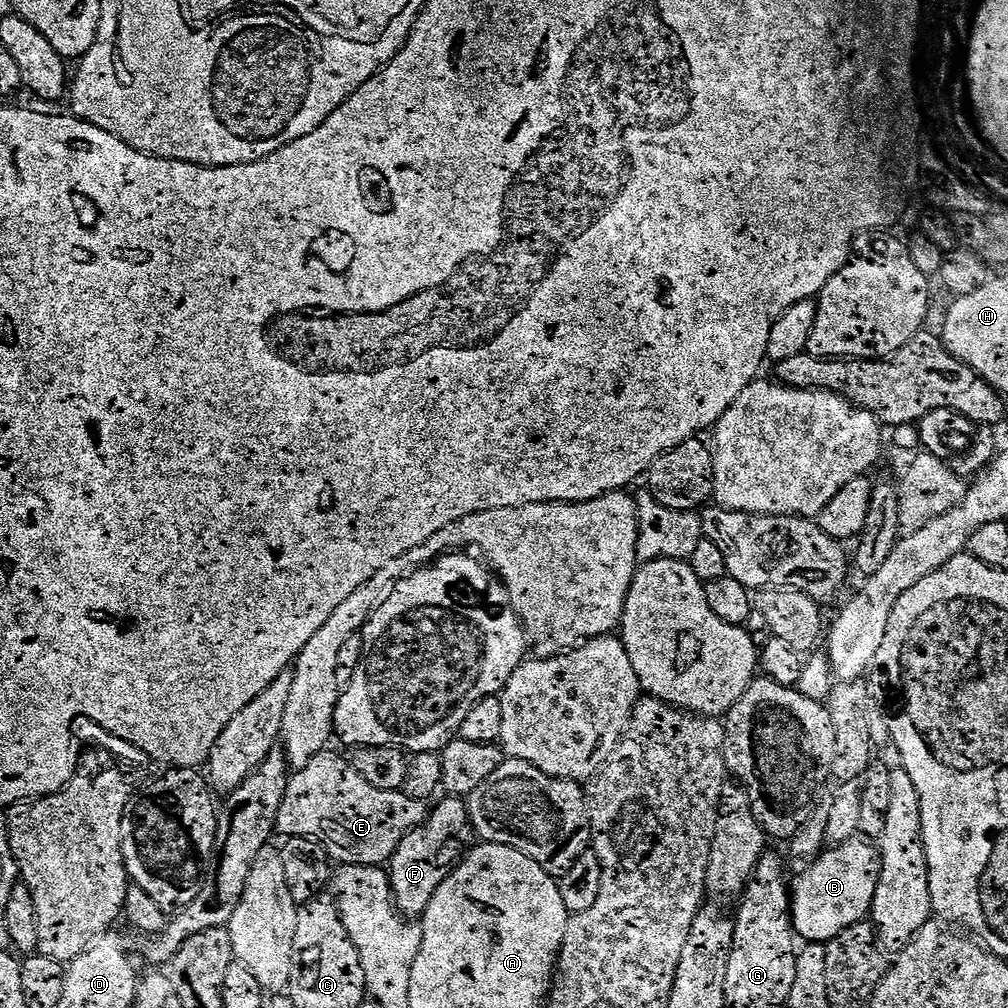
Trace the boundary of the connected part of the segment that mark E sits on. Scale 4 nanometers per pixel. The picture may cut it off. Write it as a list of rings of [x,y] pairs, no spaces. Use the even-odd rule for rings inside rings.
[[[325,750],[319,756],[312,757],[307,764],[299,769],[300,772],[291,777],[288,782],[284,800],[277,812],[275,831],[281,837],[307,836],[341,848],[350,857],[351,863],[363,865],[384,866],[389,863],[395,848],[408,832],[413,831],[424,823],[426,807],[417,797],[408,797],[405,792],[397,790],[382,790],[362,778],[360,772],[352,767],[347,759],[335,756],[332,750]]]

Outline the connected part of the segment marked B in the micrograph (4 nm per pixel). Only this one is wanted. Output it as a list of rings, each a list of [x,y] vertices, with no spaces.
[[[860,838],[829,847],[809,866],[799,873],[804,884],[800,885],[800,905],[791,905],[790,923],[800,924],[795,932],[799,939],[822,946],[842,930],[869,919],[874,894],[880,877],[880,854],[875,843],[867,844]]]

